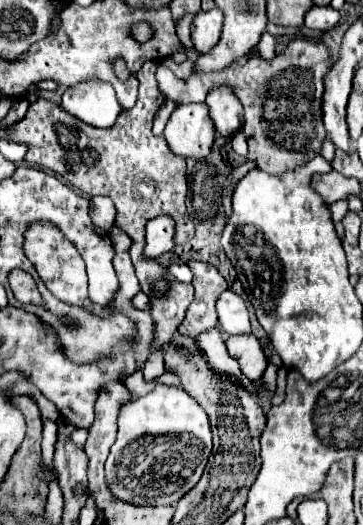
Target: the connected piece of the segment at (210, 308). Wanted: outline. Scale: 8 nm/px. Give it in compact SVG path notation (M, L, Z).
M189 261L191 270L195 272L195 300L191 302L187 316L183 324L179 326L179 332L183 336L195 338L197 334L215 328L217 326L217 310L215 302L219 294L227 288L225 278L213 268L211 264L201 261Z

